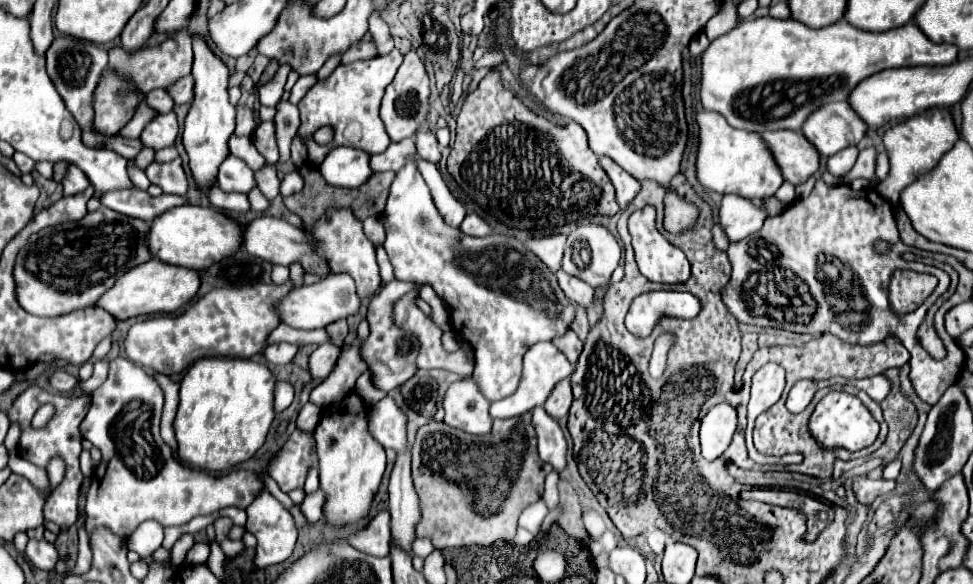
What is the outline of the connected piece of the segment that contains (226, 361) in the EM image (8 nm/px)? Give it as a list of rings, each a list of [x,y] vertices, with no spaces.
[[[205,358],[195,362],[181,380],[179,410],[175,416],[175,434],[179,442],[179,458],[193,468],[201,470],[229,470],[249,460],[265,442],[269,428],[275,420],[273,392],[277,378],[261,362],[245,358]]]

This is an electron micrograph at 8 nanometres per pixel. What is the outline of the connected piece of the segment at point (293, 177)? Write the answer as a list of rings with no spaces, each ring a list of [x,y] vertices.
[[[299,170],[289,172],[281,182],[281,196],[291,196],[301,190],[303,190],[303,176],[299,174]]]

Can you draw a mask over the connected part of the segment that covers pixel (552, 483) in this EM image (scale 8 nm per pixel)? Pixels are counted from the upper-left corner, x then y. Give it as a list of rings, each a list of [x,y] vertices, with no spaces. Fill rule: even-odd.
[[[549,472],[545,478],[545,492],[543,492],[543,500],[547,502],[549,510],[553,510],[559,502],[559,494],[557,494],[557,482],[559,482],[559,474],[557,472]]]

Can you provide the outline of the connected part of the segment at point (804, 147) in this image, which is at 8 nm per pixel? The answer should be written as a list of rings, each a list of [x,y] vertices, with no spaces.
[[[777,130],[777,132],[763,132],[763,140],[769,144],[771,154],[775,156],[775,162],[779,164],[779,170],[783,172],[783,180],[791,184],[803,184],[811,174],[819,168],[819,152],[803,138],[801,132],[795,130]]]

